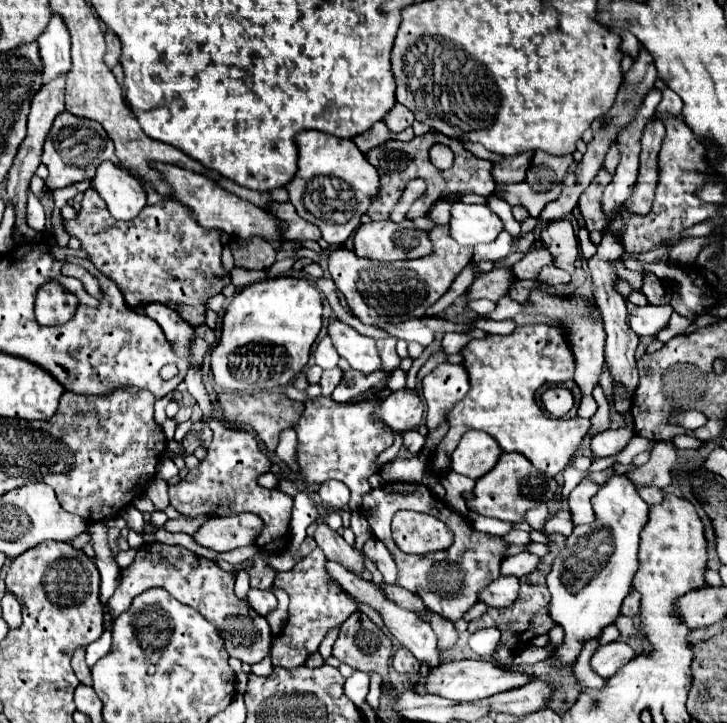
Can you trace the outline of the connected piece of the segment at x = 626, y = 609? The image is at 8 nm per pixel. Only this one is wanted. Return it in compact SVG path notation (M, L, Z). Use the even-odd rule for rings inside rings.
M632 589L630 595L628 595L628 597L624 599L624 603L622 603L622 615L634 617L634 615L638 613L638 609L640 609L640 595L638 595L636 589Z

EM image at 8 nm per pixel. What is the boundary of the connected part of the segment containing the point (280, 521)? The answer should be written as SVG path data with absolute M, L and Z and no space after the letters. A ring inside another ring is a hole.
M190 365L188 375L186 375L186 387L190 395L196 399L198 407L202 409L202 415L210 429L214 431L214 439L208 445L208 455L200 461L198 467L190 469L180 483L170 485L170 505L182 515L182 517L232 517L240 513L254 513L262 519L264 527L260 535L256 537L256 547L258 553L250 559L252 565L242 567L238 565L236 569L244 569L250 575L250 587L256 589L270 589L272 581L276 577L276 569L266 563L268 557L280 555L282 549L288 547L290 541L290 517L292 517L292 497L280 491L270 491L258 485L258 477L262 473L268 473L272 467L272 459L260 449L258 441L254 435L234 429L224 425L224 421L212 417L212 403L210 397L204 389L202 383L202 371L194 369ZM284 543L284 545L282 545Z

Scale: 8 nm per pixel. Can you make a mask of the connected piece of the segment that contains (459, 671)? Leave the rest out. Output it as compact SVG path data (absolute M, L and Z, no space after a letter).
M462 659L462 661L440 663L438 667L430 669L430 673L424 681L424 689L430 695L446 697L446 699L452 699L452 701L476 701L476 699L492 697L494 693L502 693L502 691L510 691L514 687L522 687L528 681L532 681L528 675L514 673L514 671L502 671L502 669L494 667L490 661Z

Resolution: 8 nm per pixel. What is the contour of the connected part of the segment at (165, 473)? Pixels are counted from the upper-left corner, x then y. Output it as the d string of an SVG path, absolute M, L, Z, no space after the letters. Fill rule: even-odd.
M162 459L160 461L160 465L158 465L158 475L162 477L162 479L170 479L170 477L174 477L174 475L178 475L178 467L174 465L174 461L172 459Z

